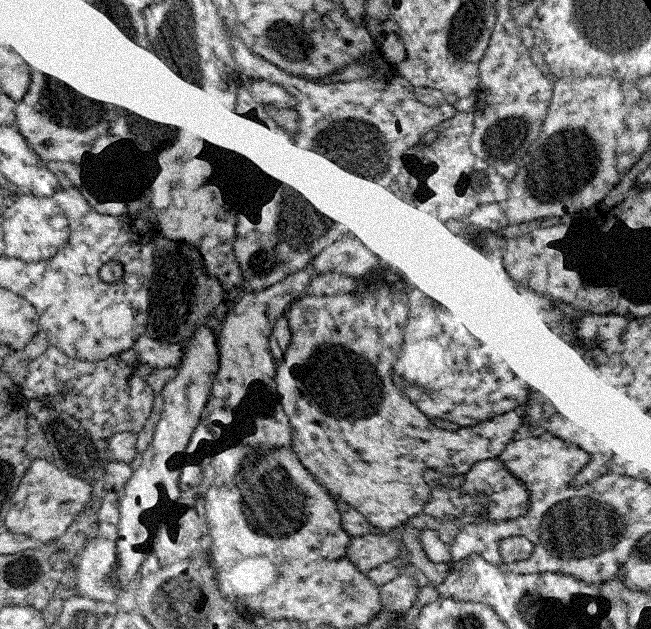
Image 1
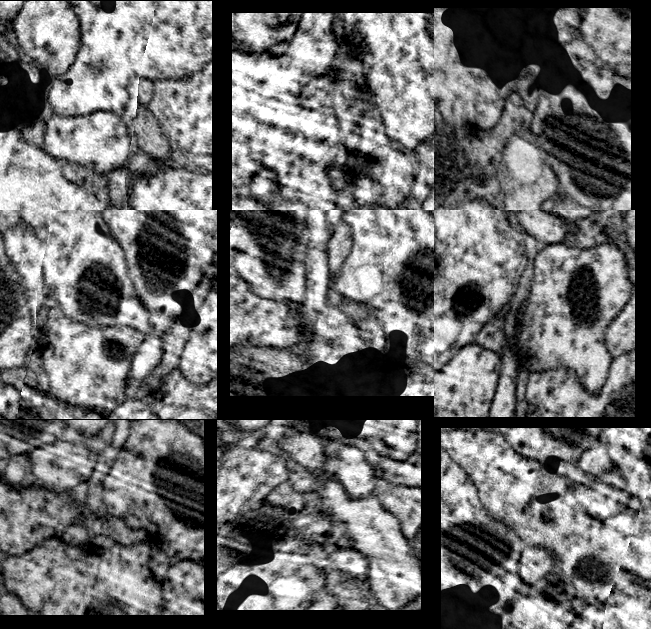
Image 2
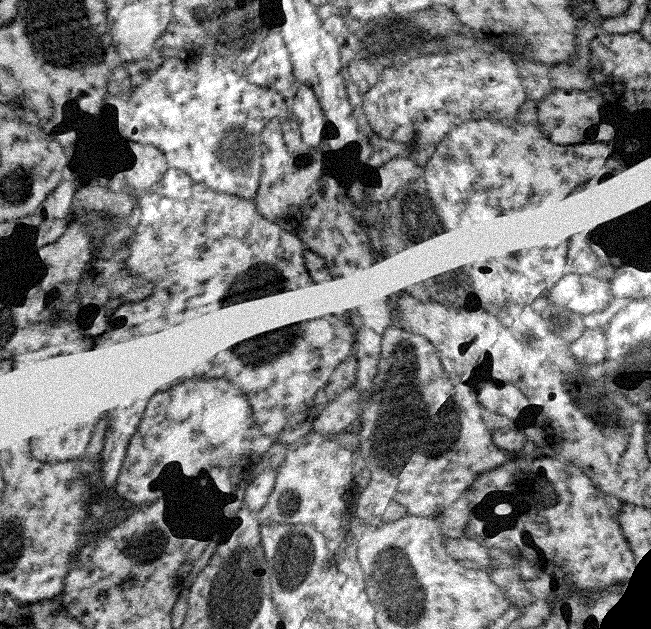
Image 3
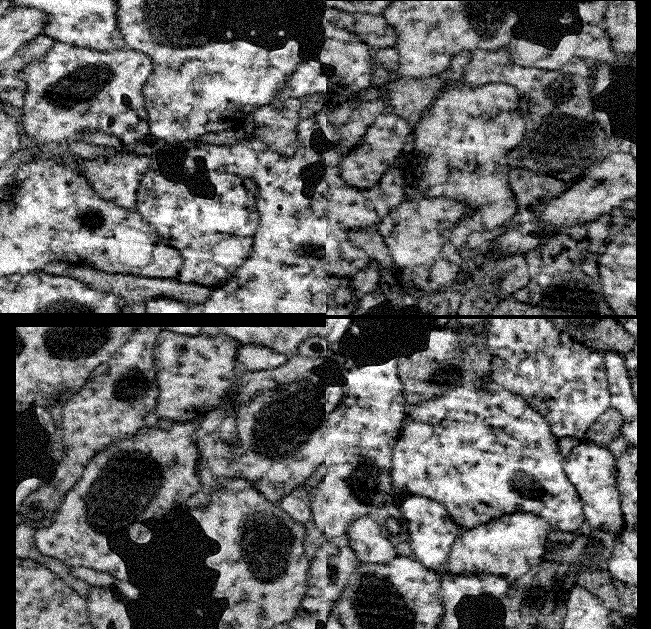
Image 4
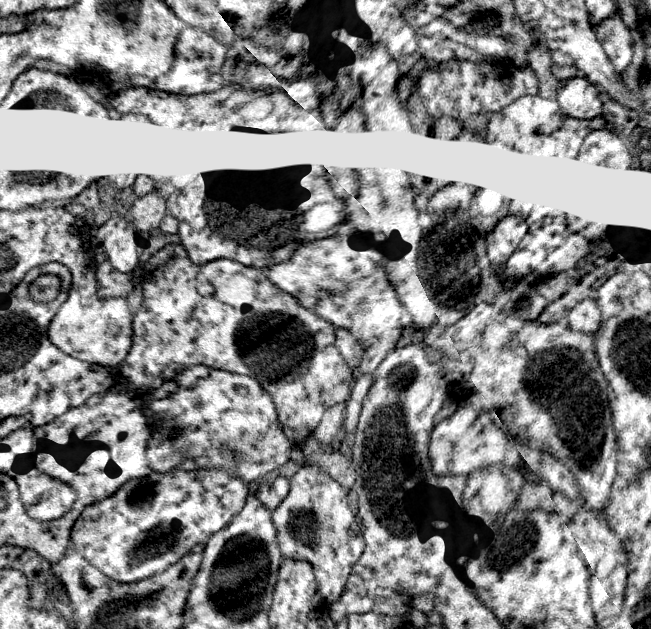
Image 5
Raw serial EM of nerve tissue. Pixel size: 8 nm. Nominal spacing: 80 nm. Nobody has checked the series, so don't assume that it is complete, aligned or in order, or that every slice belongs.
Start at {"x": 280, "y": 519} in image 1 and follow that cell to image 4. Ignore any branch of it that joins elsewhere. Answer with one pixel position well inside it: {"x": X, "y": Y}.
{"x": 462, "y": 142}

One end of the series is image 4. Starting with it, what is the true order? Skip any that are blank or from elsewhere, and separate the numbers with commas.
4, 2, 3, 1, 5

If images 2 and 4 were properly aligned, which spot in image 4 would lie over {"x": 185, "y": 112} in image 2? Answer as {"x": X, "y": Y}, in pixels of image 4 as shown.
{"x": 573, "y": 403}

